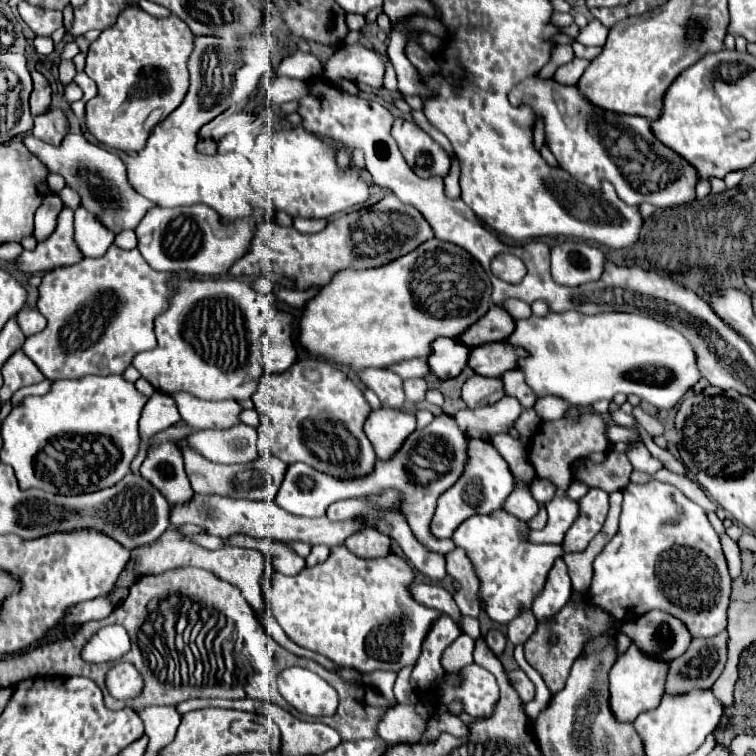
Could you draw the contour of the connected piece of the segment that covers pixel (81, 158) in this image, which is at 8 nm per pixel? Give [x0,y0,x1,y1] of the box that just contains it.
[23,133,153,234]

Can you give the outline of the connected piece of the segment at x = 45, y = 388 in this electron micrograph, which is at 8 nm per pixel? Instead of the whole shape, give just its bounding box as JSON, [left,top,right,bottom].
[11,378,53,406]

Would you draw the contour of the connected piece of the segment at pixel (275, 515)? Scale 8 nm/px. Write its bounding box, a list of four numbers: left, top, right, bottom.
[171,494,365,546]

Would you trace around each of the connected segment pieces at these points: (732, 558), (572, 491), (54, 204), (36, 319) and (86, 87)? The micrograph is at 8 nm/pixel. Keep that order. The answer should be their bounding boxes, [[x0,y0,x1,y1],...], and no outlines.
[[721,534,741,580],[567,480,589,501],[35,192,63,240],[17,310,45,336],[75,72,97,102]]

